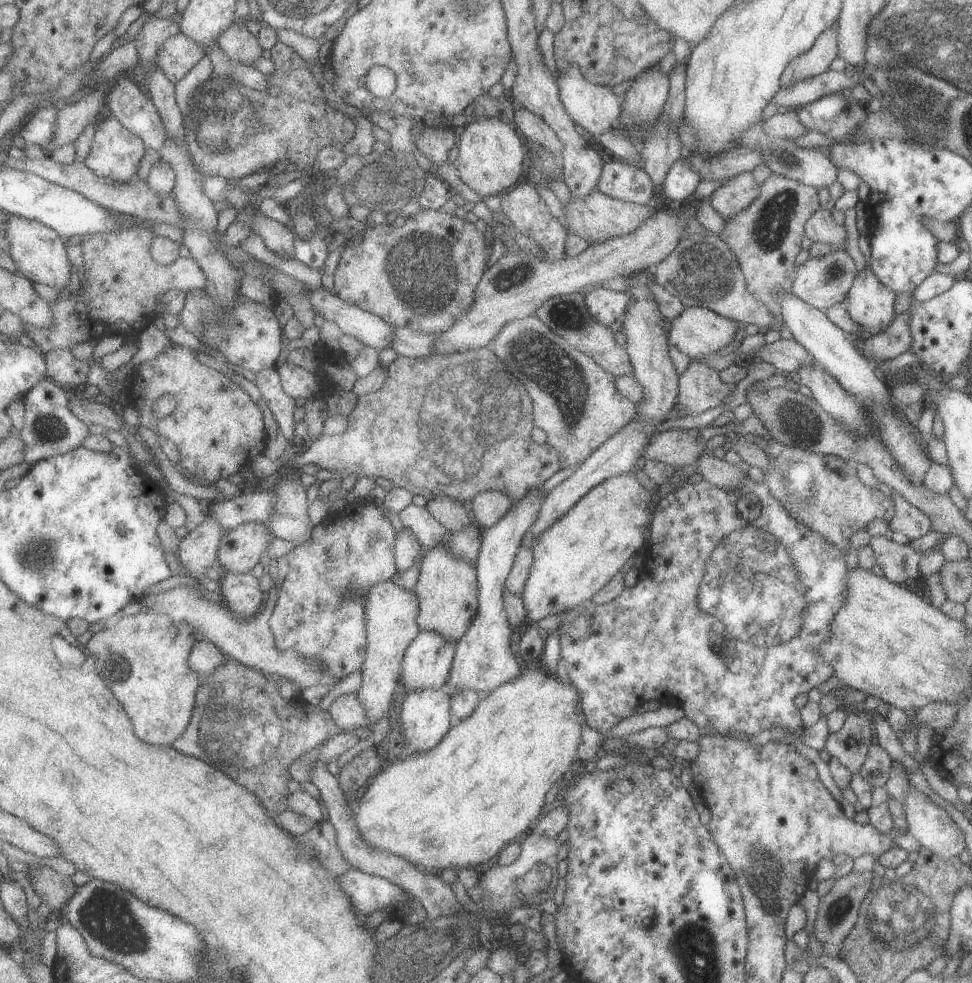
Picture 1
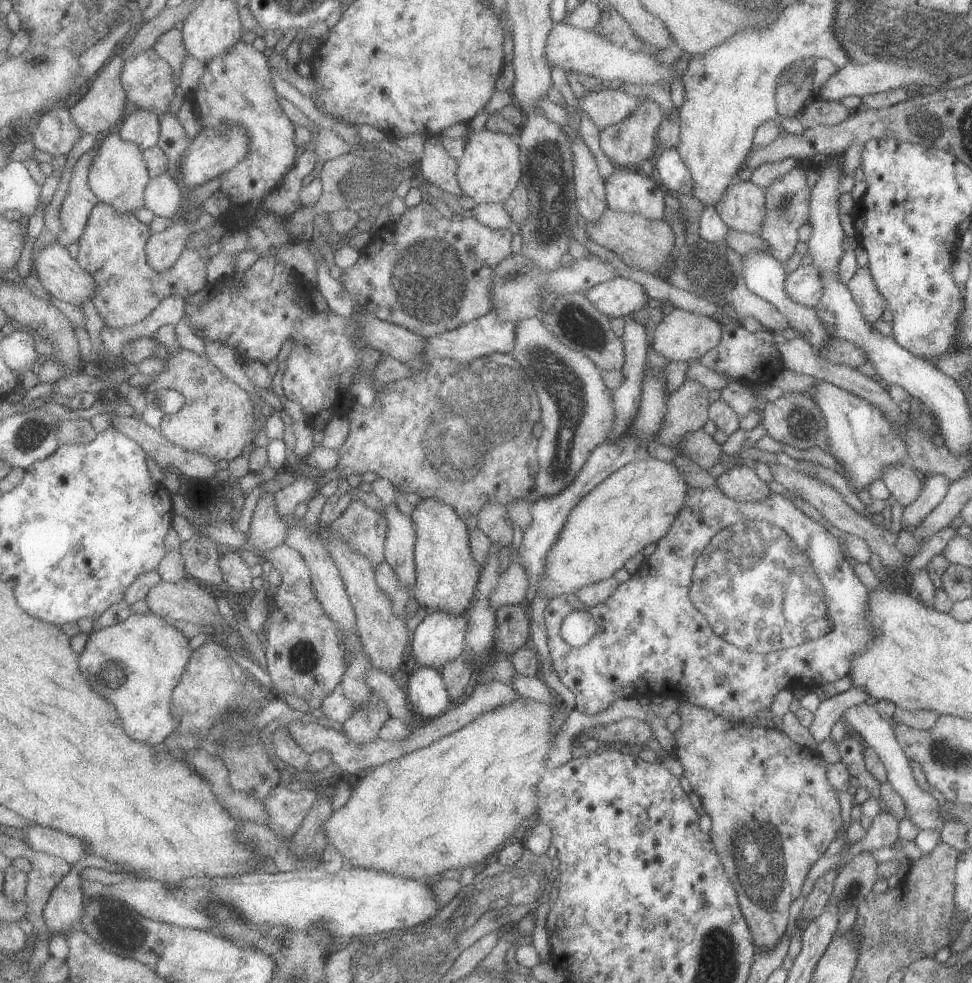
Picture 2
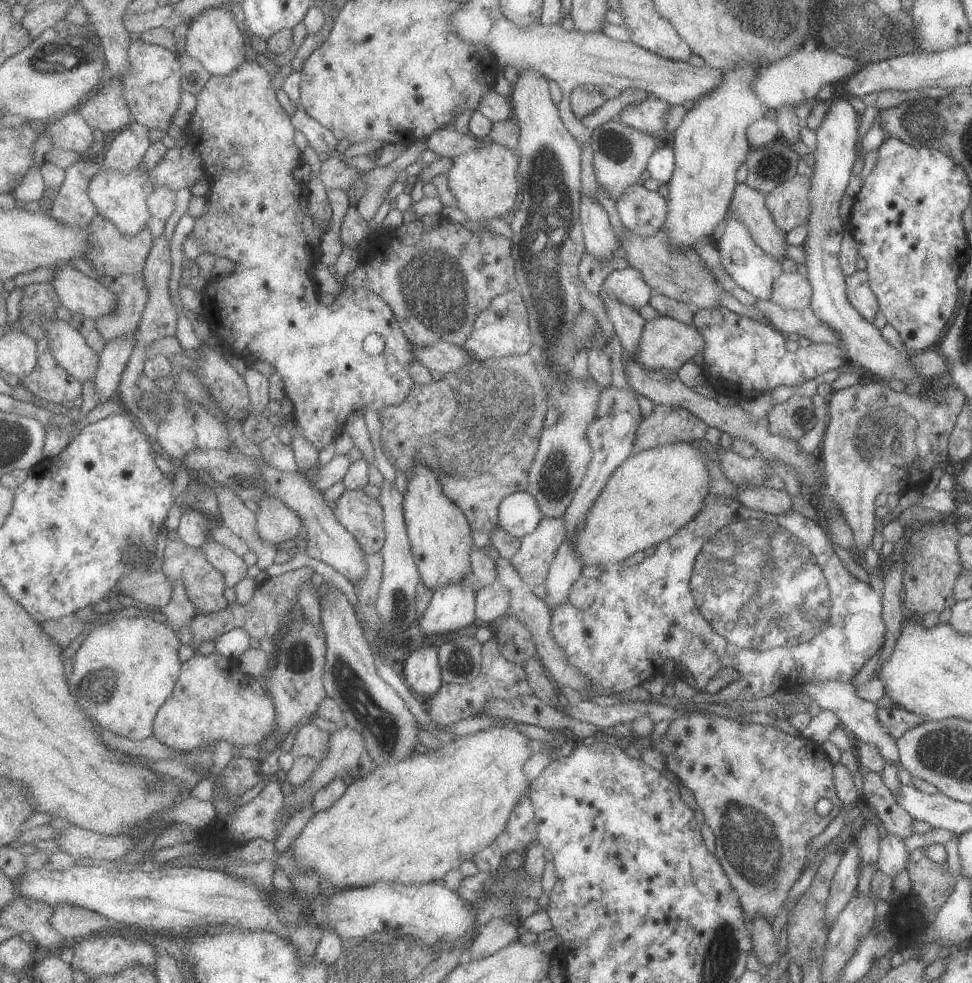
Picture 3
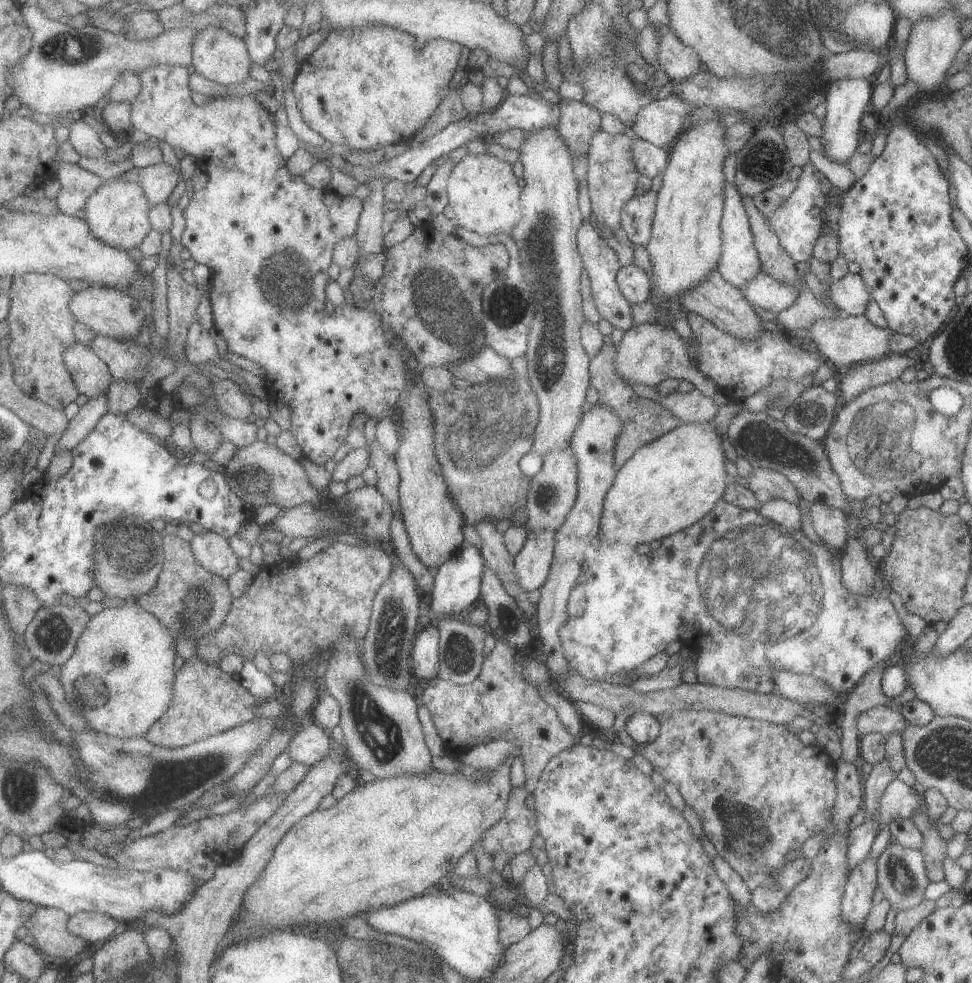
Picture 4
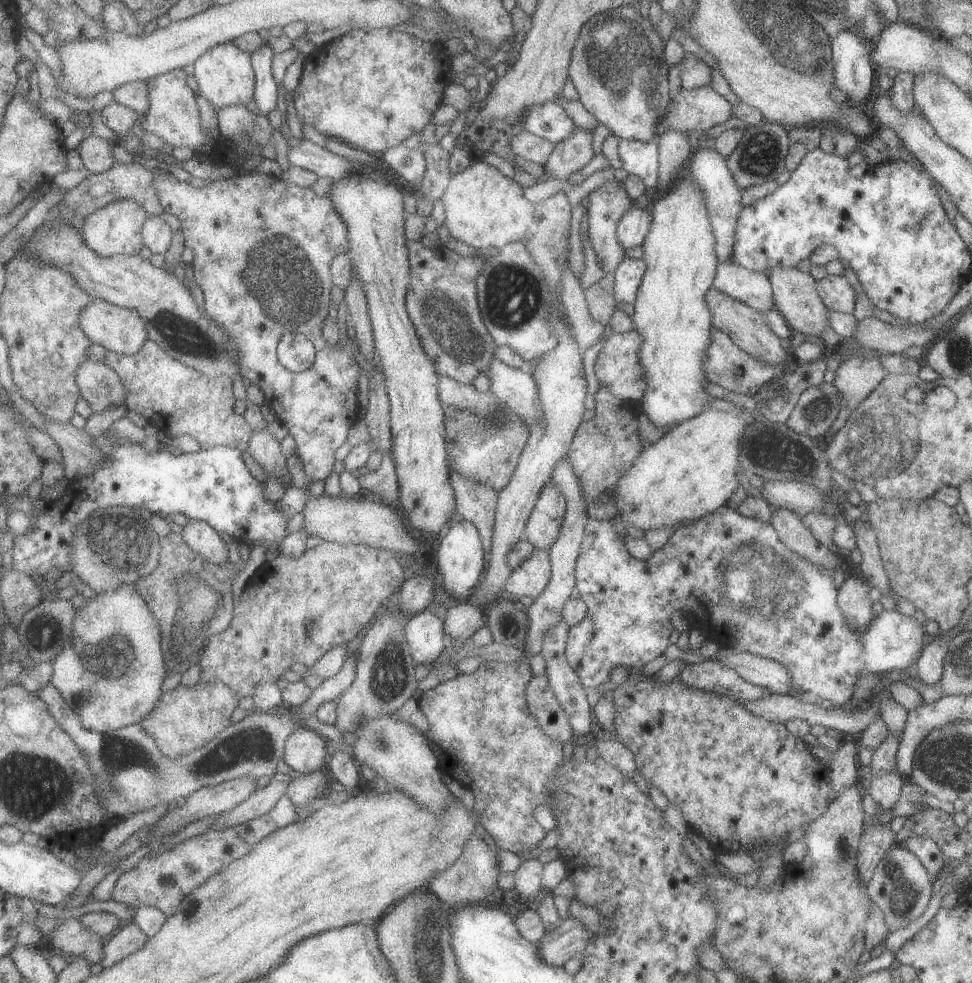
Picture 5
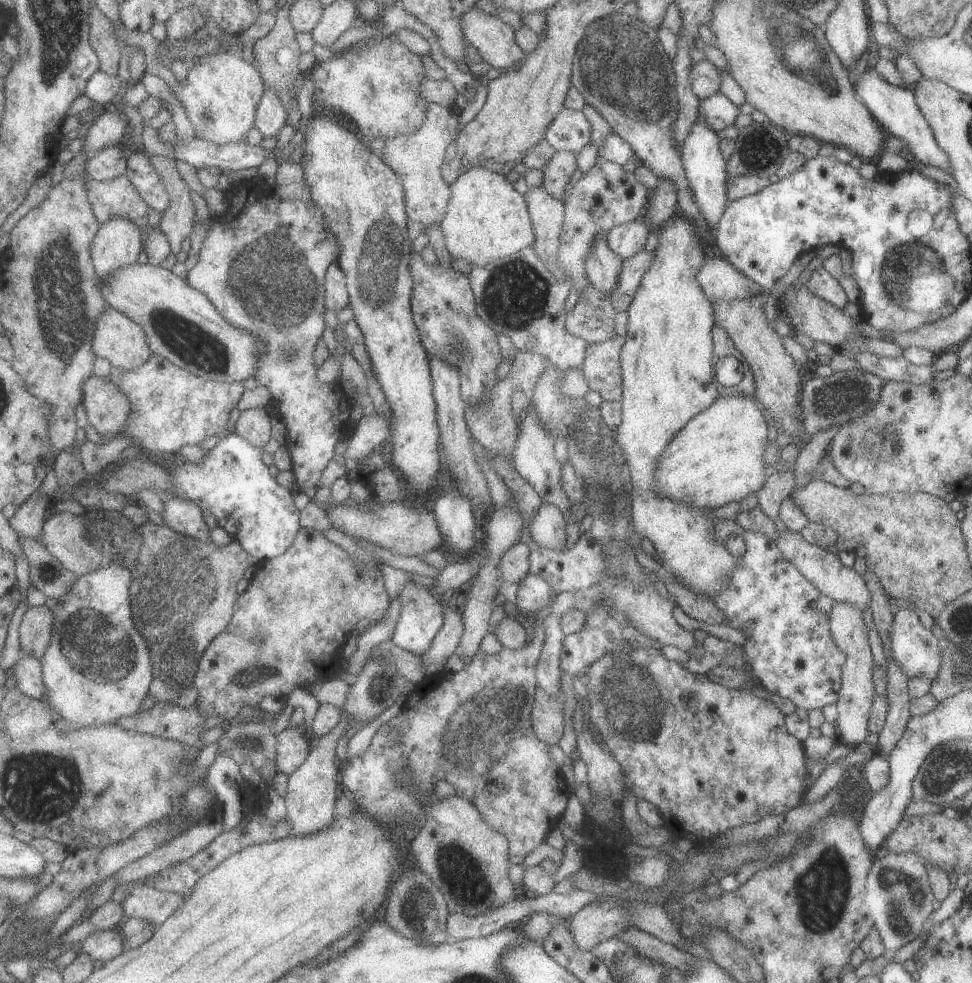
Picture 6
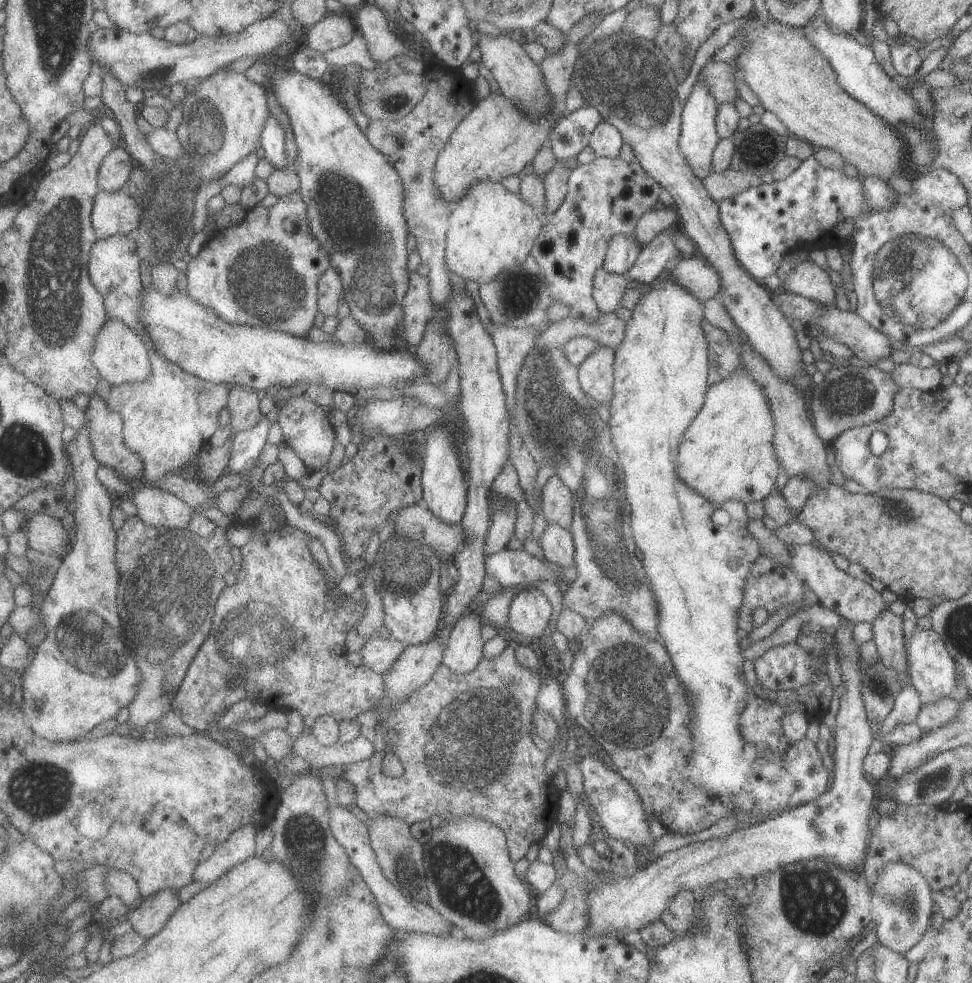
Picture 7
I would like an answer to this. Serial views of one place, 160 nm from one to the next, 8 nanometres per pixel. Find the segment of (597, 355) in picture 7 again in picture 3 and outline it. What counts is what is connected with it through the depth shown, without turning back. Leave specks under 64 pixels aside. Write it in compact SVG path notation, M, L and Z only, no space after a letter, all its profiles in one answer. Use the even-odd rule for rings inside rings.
M659 316L655 320L644 322L641 336L639 336L639 352L635 352L633 360L637 364L641 364L641 368L651 370L651 372L655 372L655 370L676 372L680 366L690 361L697 352L703 351L704 347L705 340L692 323L683 324L683 322L677 322L673 318Z

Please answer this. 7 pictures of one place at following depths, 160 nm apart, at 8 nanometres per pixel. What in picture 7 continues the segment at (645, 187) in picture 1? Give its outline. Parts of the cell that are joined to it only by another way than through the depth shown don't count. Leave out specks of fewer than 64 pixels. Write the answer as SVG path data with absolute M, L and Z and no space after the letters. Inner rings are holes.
M613 235L608 240L602 267L607 272L623 275L635 262L641 245L632 235Z

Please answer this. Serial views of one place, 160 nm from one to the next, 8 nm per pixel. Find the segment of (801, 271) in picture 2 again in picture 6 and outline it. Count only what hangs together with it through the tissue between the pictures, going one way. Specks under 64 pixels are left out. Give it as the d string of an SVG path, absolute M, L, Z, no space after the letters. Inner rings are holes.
M718 253L707 257L696 274L697 282L709 299L730 301L750 299L763 293L762 288L739 272Z

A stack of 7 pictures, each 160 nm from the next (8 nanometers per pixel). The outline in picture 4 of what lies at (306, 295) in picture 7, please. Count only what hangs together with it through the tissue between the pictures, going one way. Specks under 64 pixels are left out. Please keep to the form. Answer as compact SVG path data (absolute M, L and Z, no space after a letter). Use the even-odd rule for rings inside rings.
M157 65L146 68L140 74L142 78L142 91L132 103L132 124L133 129L144 132L149 137L158 138L169 144L173 149L181 149L185 154L192 155L197 160L197 165L208 175L208 182L204 189L200 189L191 195L191 201L183 212L185 216L185 230L181 237L181 244L191 252L196 263L201 263L209 267L211 279L209 284L209 300L213 312L214 329L213 332L220 331L225 343L226 352L238 354L256 363L265 370L264 380L268 390L268 398L273 400L283 400L290 412L291 432L295 436L298 444L302 448L305 457L313 459L318 465L326 466L326 462L337 454L341 446L347 445L346 440L352 429L353 417L358 412L369 413L379 420L385 416L397 412L401 395L408 387L420 378L420 368L418 360L411 349L407 348L407 343L393 330L386 327L383 319L369 309L361 308L359 305L344 304L335 308L335 312L330 315L325 310L329 286L329 268L334 262L334 250L338 242L343 237L357 234L360 227L360 216L364 209L364 202L358 197L344 197L333 190L320 191L313 188L303 176L294 176L287 168L287 159L279 152L276 141L277 117L275 113L269 112L267 106L257 98L256 93L246 93L236 90L230 97L210 97L208 103L197 105L191 94L190 74L186 66L177 65Z

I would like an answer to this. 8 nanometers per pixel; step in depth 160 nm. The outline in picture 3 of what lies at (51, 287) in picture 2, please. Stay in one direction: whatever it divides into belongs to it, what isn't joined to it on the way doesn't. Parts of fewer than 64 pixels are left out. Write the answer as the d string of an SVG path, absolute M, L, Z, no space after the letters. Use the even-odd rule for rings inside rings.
M69 264L57 268L53 286L57 288L62 305L71 314L97 320L119 308L119 296L113 290Z

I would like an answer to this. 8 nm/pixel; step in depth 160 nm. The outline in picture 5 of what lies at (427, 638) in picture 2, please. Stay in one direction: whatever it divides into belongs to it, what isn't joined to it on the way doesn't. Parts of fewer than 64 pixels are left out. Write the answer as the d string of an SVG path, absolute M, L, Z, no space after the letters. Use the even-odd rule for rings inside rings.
M462 519L447 529L445 536L439 540L437 570L441 574L443 588L450 598L463 601L467 596L471 596L484 574L483 553L477 529L469 521Z

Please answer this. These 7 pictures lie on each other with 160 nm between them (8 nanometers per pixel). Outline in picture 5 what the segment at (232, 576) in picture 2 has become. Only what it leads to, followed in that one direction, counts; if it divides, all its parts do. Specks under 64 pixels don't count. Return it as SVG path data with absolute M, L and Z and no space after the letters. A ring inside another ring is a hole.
M192 519L183 530L183 538L195 552L201 553L208 561L216 565L228 562L229 552L224 536L207 521Z

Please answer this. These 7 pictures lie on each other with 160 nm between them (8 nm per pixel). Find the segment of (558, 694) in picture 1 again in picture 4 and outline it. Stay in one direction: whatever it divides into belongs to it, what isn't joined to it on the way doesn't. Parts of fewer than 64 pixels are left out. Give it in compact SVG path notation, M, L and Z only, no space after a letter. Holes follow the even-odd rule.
M507 756L503 762L499 762L492 770L481 769L482 779L473 781L471 778L465 778L460 772L456 771L453 774L444 773L435 769L431 772L419 773L418 775L401 775L391 778L375 779L370 783L360 783L360 785L337 801L328 809L317 809L309 816L302 818L290 831L283 837L283 840L278 844L275 854L271 862L266 866L264 873L259 877L259 880L247 891L244 898L242 910L235 918L232 928L230 929L228 940L225 942L234 943L239 939L252 939L261 935L270 935L277 932L277 928L283 926L306 926L309 922L315 922L320 925L325 925L324 922L340 921L347 917L378 909L386 906L393 906L399 903L406 902L413 896L421 896L431 886L438 886L440 881L449 874L454 864L458 862L461 856L465 855L470 850L471 845L482 837L482 834L499 822L503 811L506 810L506 802L511 790L509 784L509 766L513 756Z

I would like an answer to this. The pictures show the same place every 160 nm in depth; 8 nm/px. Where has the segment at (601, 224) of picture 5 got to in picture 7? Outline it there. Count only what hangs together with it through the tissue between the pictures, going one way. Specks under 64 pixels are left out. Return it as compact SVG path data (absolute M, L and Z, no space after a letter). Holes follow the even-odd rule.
M599 265L592 278L592 297L601 313L614 312L620 305L623 292L627 290L627 278L624 275L607 272Z

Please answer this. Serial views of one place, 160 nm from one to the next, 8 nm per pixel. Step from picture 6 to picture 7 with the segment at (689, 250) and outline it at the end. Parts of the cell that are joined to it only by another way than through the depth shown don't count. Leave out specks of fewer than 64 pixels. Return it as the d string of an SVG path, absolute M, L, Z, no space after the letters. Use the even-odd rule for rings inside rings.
M661 271L656 278L657 284L651 287L644 295L639 295L637 303L631 309L630 319L624 322L624 332L622 344L614 350L613 363L613 394L609 404L610 419L608 422L610 428L611 444L615 447L618 461L624 472L624 493L628 500L630 513L630 529L636 547L641 551L642 567L648 578L648 587L651 587L652 595L656 598L658 606L658 633L660 634L661 644L666 648L670 656L675 674L680 683L685 687L691 696L691 704L693 706L693 720L691 720L691 744L693 744L693 756L691 756L691 764L689 764L689 776L693 780L693 784L699 784L700 789L707 790L712 797L717 797L720 803L731 803L734 808L732 818L739 822L755 821L760 815L771 812L783 812L785 809L805 804L819 798L827 790L827 782L829 782L828 771L821 763L821 756L811 740L803 737L801 740L792 742L789 748L779 757L771 761L748 761L742 756L742 736L739 736L739 724L737 724L738 714L742 708L748 703L749 697L755 697L752 689L745 685L743 675L741 673L741 665L744 658L741 657L741 648L738 641L741 638L741 631L737 628L737 611L742 603L743 587L749 572L751 563L760 555L760 546L758 540L755 540L746 529L748 522L745 515L744 504L736 500L726 500L722 503L711 503L706 498L691 490L683 481L680 481L675 474L676 456L678 446L683 431L689 426L689 423L697 416L699 409L705 400L705 391L709 386L706 378L708 375L708 348L705 335L701 326L703 320L702 302L696 299L686 288L680 287L679 283L672 281L665 271Z

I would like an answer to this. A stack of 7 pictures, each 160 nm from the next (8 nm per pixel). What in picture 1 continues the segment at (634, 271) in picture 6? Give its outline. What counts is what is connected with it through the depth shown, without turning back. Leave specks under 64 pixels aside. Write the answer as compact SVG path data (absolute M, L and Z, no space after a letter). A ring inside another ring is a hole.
M606 286L589 291L584 302L589 316L603 326L610 326L617 318L623 317L627 306L633 304L629 292L611 291Z

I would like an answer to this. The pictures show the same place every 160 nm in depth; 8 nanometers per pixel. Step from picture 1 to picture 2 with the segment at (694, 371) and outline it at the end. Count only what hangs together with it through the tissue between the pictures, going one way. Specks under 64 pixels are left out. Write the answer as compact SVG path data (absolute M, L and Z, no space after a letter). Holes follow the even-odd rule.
M686 378L681 386L667 396L667 412L653 440L666 447L676 447L687 434L702 429L708 420L708 391L699 382Z

